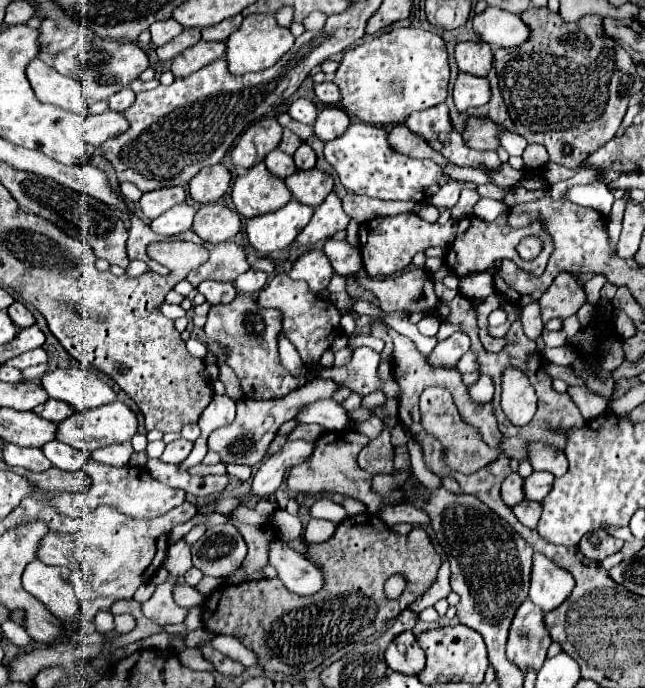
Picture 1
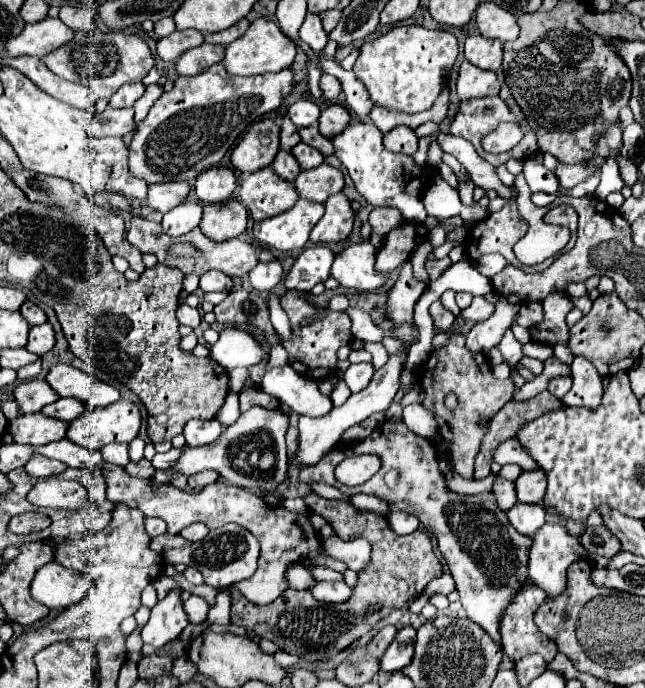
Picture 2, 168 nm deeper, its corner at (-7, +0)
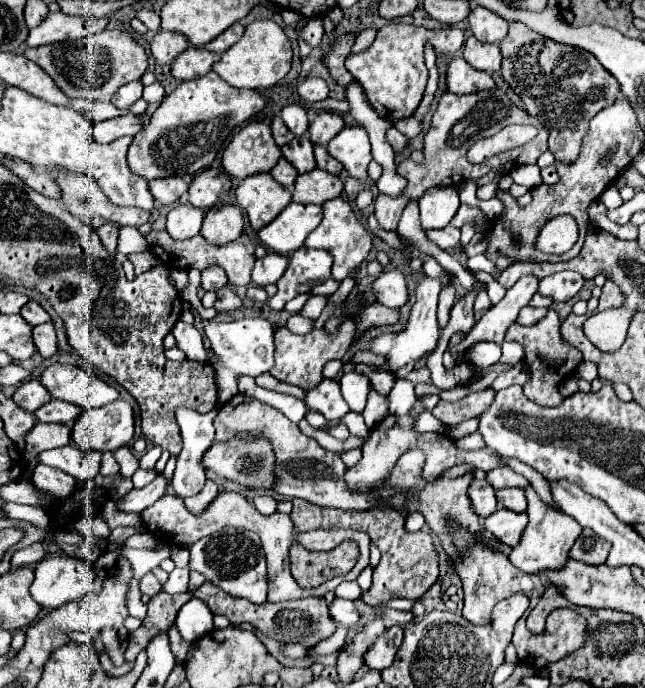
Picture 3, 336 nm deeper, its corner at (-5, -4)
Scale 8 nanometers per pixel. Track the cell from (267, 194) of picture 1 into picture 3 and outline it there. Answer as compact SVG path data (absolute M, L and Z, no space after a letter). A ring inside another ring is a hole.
M254 174L238 184L236 202L246 210L252 228L260 230L292 202L292 194L270 174Z

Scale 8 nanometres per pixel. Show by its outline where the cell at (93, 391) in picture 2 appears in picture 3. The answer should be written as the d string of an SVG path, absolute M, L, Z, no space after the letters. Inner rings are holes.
M70 364L48 366L42 372L40 382L52 394L52 398L76 404L84 410L100 408L118 400L118 390L102 382L98 376Z

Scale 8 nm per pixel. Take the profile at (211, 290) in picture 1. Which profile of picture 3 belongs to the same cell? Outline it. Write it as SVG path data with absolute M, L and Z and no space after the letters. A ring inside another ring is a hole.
M210 266L206 270L202 270L202 288L208 292L208 290L218 290L222 286L228 284L228 278L226 278L226 272L218 266Z

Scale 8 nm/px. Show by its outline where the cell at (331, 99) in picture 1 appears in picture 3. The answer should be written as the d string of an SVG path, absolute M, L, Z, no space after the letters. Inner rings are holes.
M308 76L300 86L298 86L298 92L300 96L306 100L306 102L316 102L316 100L324 100L328 98L328 84L322 80L322 78L314 78L314 76Z

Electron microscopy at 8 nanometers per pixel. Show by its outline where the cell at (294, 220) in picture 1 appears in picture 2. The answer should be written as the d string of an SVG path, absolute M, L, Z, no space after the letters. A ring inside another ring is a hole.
M300 198L290 210L272 216L268 220L254 224L254 238L266 248L288 252L300 250L306 246L308 236L324 214L324 206L320 202L310 202Z

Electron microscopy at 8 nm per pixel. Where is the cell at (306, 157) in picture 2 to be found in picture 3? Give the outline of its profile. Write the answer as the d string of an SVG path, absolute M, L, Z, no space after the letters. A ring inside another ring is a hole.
M308 132L302 134L300 138L294 138L290 144L282 146L282 156L300 172L310 172L316 168L316 158L314 158L314 150L312 150L312 142Z

